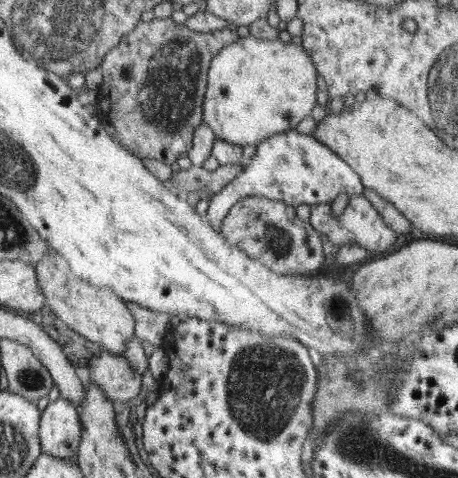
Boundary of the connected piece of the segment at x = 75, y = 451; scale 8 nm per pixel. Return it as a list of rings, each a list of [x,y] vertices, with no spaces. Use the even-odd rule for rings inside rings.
[[[60,396],[41,415],[43,452],[63,459],[77,458],[84,438],[83,428],[78,407]]]

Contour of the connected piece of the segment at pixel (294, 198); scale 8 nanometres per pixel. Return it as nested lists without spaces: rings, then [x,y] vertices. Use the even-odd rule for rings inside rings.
[[[292,129],[271,138],[265,139],[257,146],[255,154],[250,163],[244,168],[244,171],[232,183],[227,183],[226,187],[215,194],[210,199],[210,206],[206,218],[209,223],[217,230],[220,230],[223,219],[229,214],[229,211],[245,197],[265,197],[268,199],[286,202],[287,204],[301,206],[307,204],[333,204],[333,199],[339,195],[349,195],[353,198],[355,195],[364,194],[364,184],[360,173],[343,160],[333,149],[321,142],[313,133],[301,134]]]

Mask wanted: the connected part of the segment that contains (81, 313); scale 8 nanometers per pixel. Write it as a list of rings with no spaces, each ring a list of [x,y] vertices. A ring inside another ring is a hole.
[[[51,246],[45,257],[35,266],[48,307],[61,321],[88,340],[101,344],[105,352],[114,356],[124,356],[128,341],[136,337],[136,318],[128,307],[128,302],[109,286],[95,285],[75,274],[69,266],[69,261]]]

